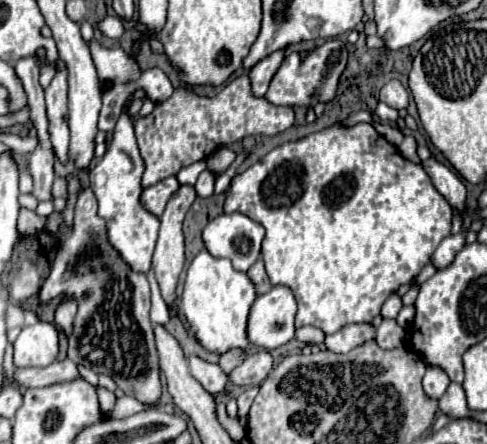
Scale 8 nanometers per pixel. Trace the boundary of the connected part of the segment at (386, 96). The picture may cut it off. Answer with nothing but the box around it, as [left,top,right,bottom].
[381,79,409,109]

